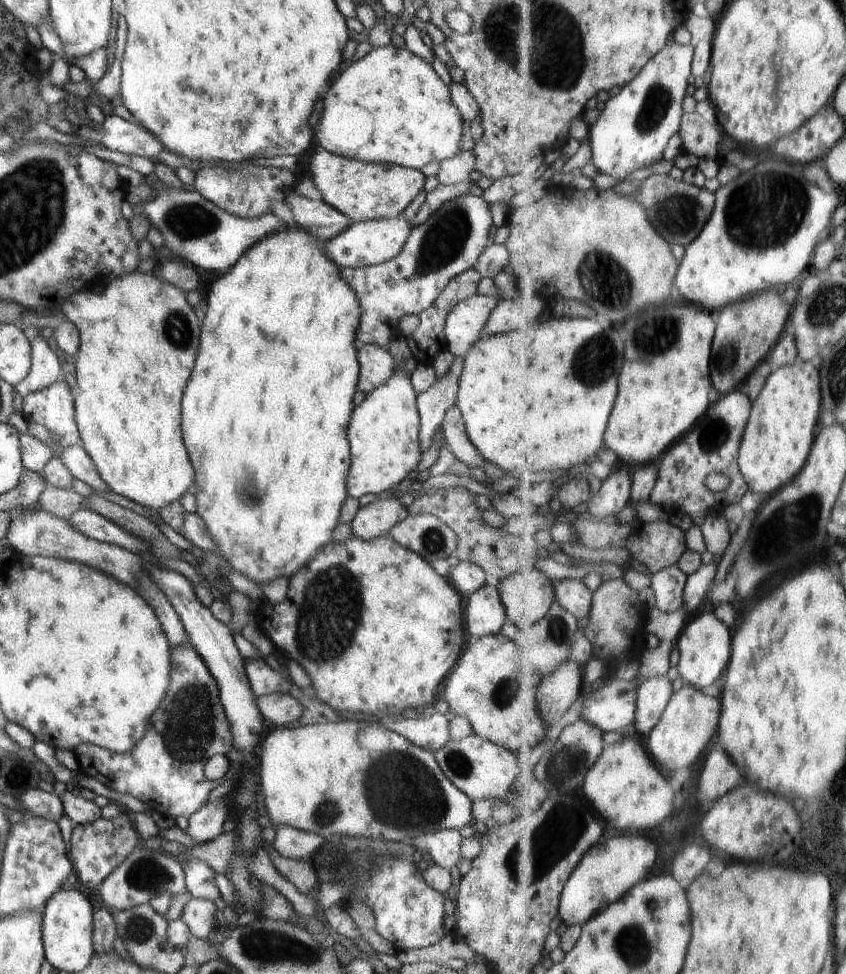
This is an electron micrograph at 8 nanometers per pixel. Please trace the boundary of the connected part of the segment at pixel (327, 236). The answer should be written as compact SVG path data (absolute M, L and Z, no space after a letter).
M288 193L284 204L290 208L295 223L320 240L330 240L351 225L345 214L338 212L323 200L308 200Z

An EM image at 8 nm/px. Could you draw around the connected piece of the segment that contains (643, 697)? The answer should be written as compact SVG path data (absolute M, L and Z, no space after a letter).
M649 678L639 686L638 712L634 726L638 737L647 739L664 716L672 697L670 678Z

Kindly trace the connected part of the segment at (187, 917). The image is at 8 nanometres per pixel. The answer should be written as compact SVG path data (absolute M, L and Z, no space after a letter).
M192 897L184 907L183 914L181 916L182 922L188 926L188 930L192 933L193 937L202 938L209 941L209 937L213 936L215 933L215 922L214 922L214 912L216 912L217 906L221 904L216 904L211 900L198 899Z

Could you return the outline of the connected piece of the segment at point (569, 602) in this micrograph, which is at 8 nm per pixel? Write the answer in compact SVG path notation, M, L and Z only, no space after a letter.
M564 578L556 582L560 606L573 612L578 618L590 619L593 614L595 592L590 591L581 579Z

